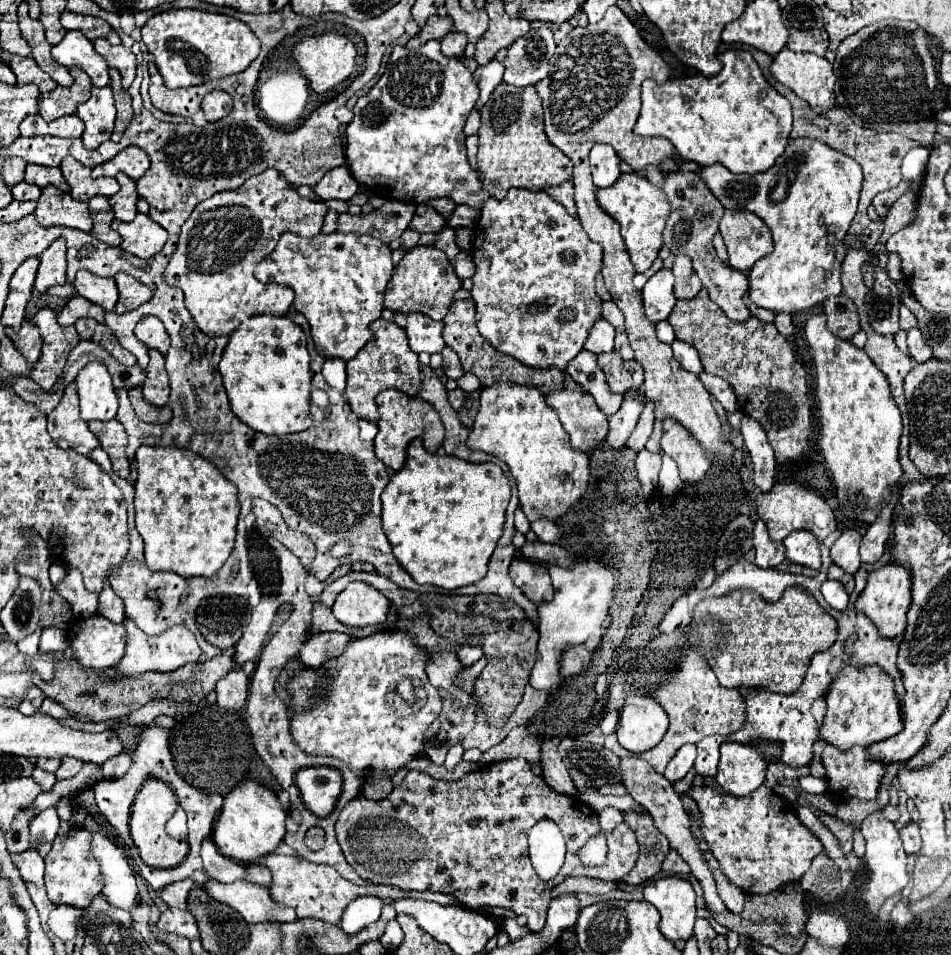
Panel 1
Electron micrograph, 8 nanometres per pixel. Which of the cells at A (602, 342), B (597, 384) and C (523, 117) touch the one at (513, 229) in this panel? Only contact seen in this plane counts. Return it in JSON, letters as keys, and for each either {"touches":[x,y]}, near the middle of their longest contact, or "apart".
{"A":{"touches":[589,333]},"B":{"touches":[573,358]},"C":{"touches":[512,188]}}

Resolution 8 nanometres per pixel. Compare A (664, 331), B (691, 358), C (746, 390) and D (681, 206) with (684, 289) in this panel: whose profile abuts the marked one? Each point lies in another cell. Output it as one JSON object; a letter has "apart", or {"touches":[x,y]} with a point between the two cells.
{"A":"apart","B":"apart","C":{"touches":[690,298]},"D":{"touches":[692,267]}}

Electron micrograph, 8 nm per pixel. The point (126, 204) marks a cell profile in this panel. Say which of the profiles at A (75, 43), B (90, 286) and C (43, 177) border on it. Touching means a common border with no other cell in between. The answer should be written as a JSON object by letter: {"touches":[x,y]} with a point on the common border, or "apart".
{"A":"apart","B":"apart","C":"apart"}

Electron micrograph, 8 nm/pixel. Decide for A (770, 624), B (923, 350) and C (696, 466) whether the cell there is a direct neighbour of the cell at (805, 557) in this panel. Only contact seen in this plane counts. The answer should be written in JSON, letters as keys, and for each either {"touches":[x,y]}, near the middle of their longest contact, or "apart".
{"A":"apart","B":"apart","C":"apart"}

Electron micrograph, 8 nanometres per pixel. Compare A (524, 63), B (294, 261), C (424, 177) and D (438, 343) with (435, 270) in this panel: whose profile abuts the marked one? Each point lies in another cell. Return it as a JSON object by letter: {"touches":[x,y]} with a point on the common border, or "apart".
{"A":"apart","B":{"touches":[386,286]},"C":"apart","D":{"touches":[424,314]}}

